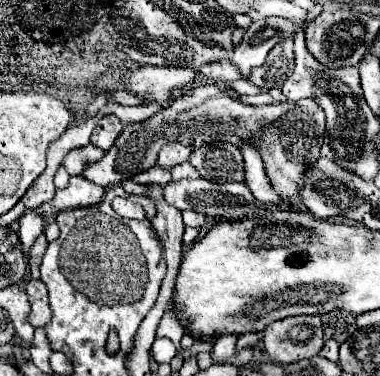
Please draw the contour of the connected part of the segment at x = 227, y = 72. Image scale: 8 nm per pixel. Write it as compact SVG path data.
M222 60L218 64L206 64L204 68L200 68L200 74L202 74L202 78L212 80L212 82L234 82L234 80L242 78L240 72L236 72L232 68L230 60Z

